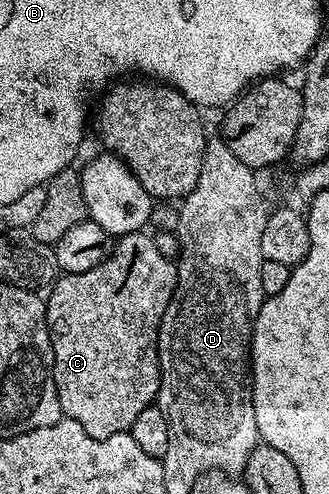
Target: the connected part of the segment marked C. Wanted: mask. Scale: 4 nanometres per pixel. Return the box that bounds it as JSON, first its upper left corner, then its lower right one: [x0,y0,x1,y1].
[48,230,177,439]

